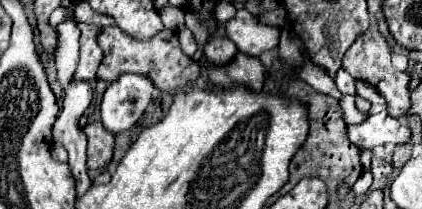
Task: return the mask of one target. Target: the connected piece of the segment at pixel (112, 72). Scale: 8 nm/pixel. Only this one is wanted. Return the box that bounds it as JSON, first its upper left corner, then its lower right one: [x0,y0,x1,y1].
[97,26,199,92]

